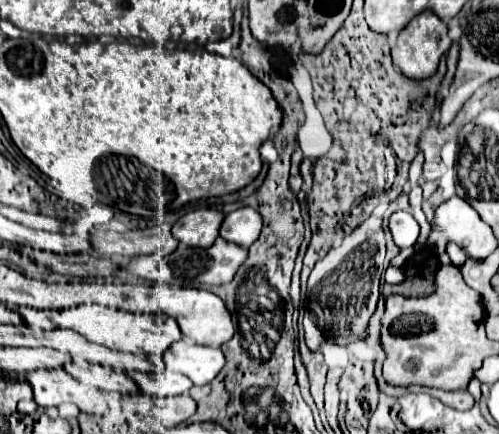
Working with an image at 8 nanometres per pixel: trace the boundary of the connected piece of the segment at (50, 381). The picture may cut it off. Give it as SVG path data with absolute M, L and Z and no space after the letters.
M62 368L32 370L20 374L20 378L32 386L34 400L42 408L72 402L88 414L104 414L108 410L106 398L100 390L76 382Z

